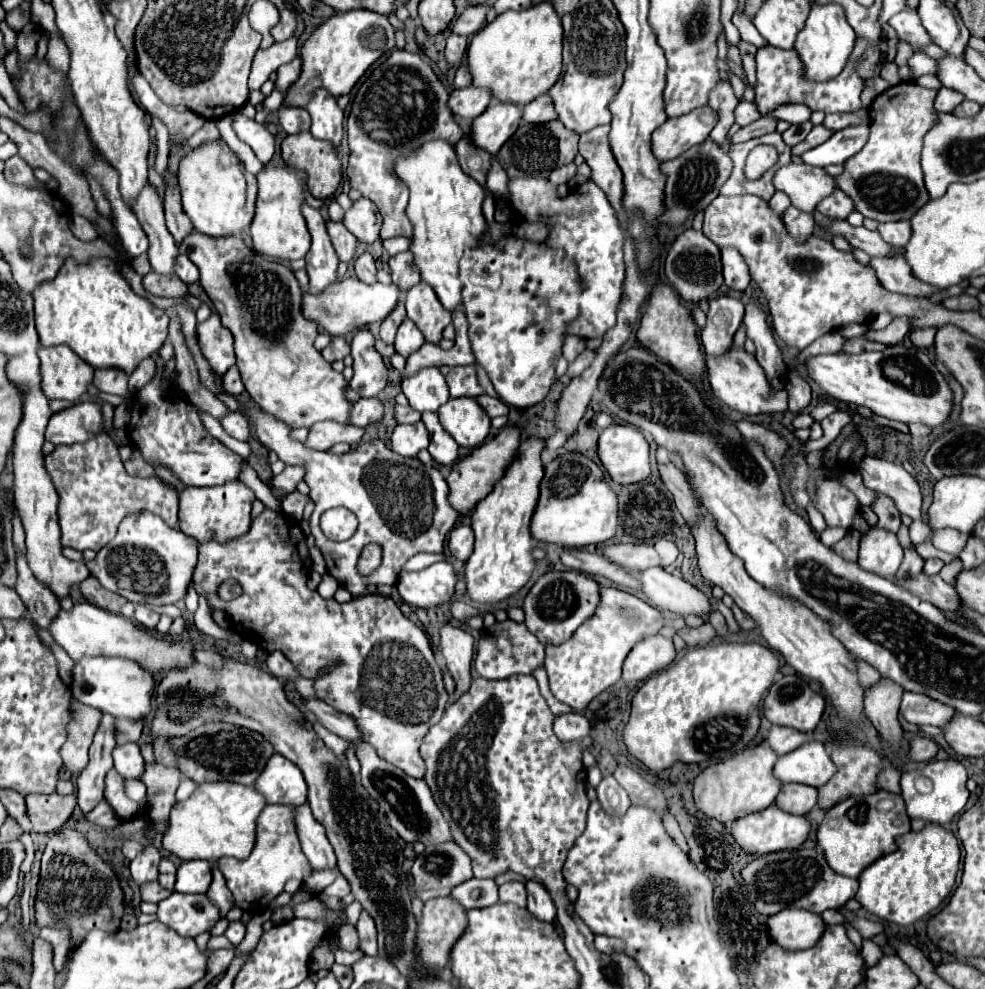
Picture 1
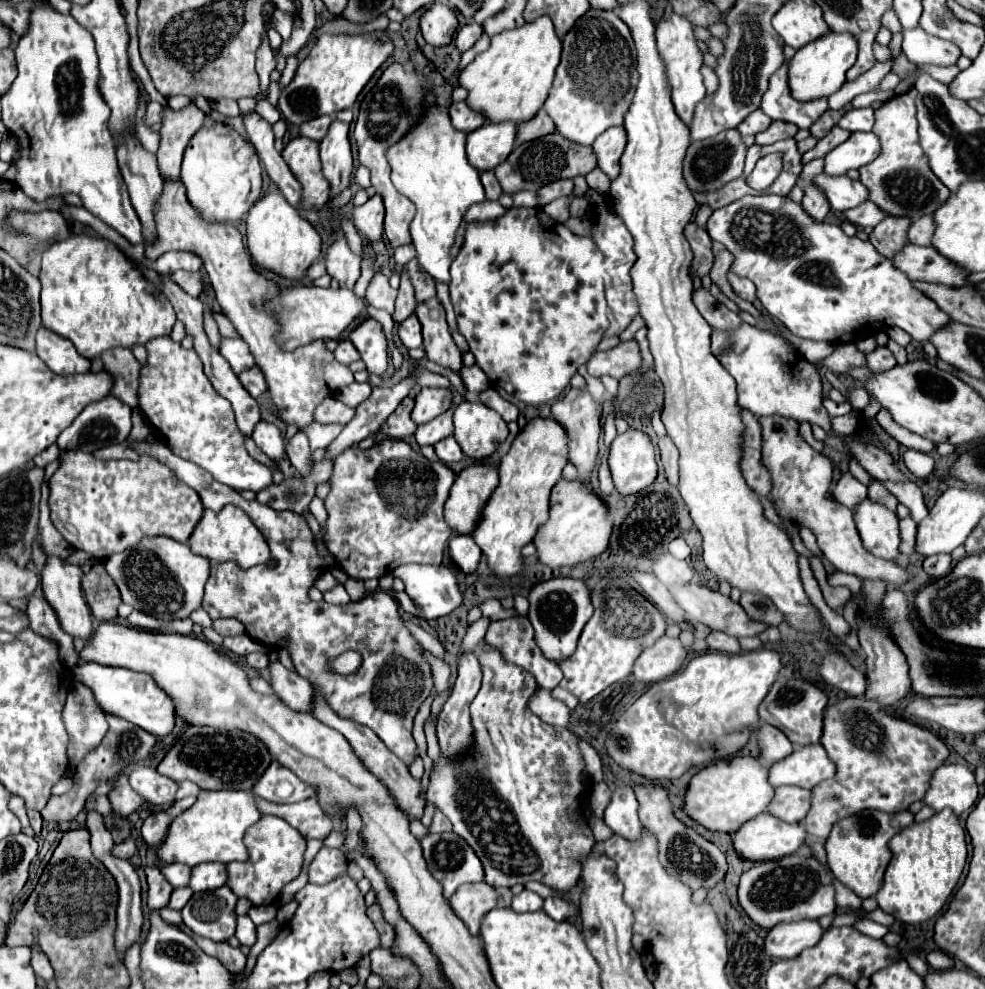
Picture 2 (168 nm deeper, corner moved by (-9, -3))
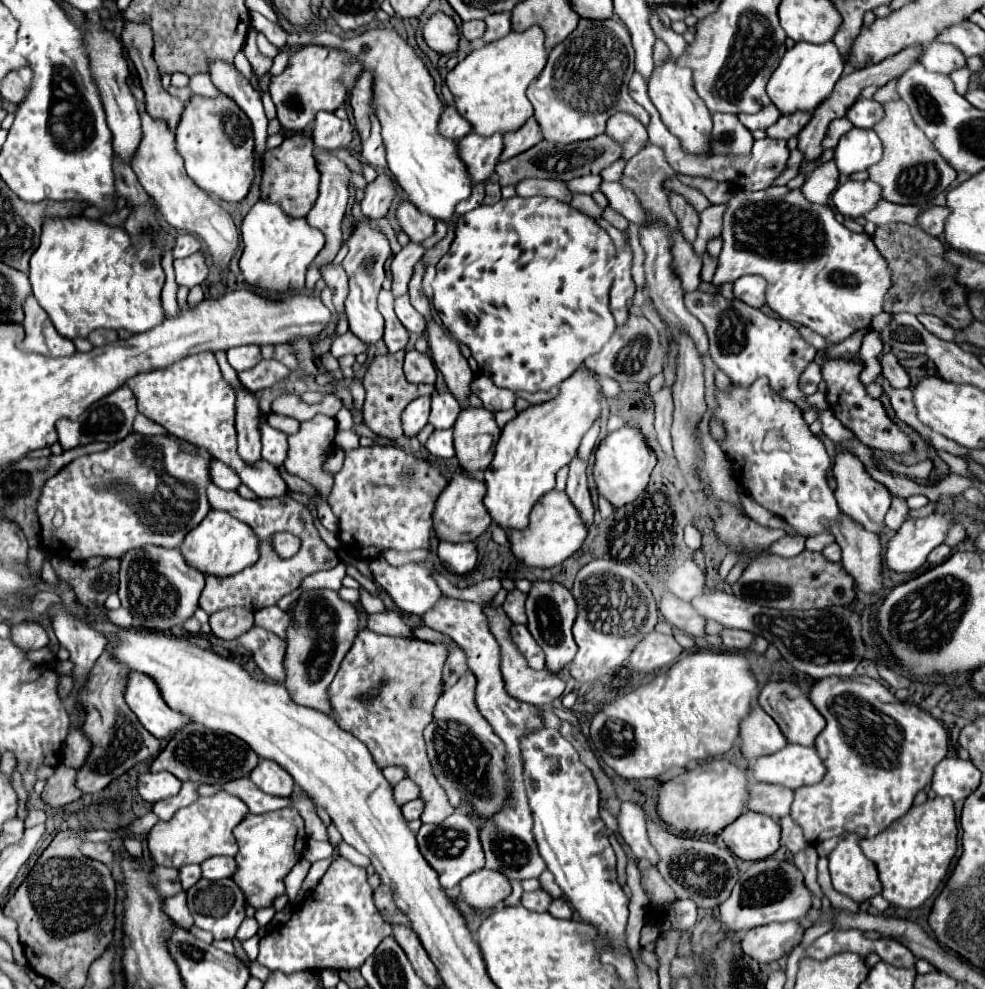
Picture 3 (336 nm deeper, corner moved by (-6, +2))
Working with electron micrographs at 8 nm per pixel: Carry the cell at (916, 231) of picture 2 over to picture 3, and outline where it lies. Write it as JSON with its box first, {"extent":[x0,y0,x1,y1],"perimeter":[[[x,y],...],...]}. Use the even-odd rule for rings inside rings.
{"extent":[919,206,949,236],"perimeter":[[[931,206],[919,216],[919,226],[931,236],[941,236],[947,216],[949,216],[947,206]]]}

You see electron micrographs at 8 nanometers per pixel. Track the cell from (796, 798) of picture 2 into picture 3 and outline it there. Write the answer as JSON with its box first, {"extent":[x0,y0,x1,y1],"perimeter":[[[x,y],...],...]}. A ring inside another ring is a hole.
{"extent":[747,782,793,818],"perimeter":[[[751,782],[749,784],[749,802],[747,810],[759,812],[771,818],[781,818],[789,814],[793,802],[793,790],[779,786],[779,784],[761,784]]]}

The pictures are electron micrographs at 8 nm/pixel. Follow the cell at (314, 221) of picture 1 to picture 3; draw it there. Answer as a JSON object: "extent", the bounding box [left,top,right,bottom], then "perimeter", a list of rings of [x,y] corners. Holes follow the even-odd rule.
{"extent":[207,60,269,156],"perimeter":[[[221,60],[209,62],[207,74],[213,80],[213,84],[223,94],[231,96],[243,108],[243,112],[251,118],[251,122],[253,122],[253,134],[255,134],[255,148],[263,156],[263,152],[265,152],[265,140],[269,136],[267,134],[269,120],[265,118],[265,112],[263,112],[261,94],[253,88],[253,84],[235,66],[229,66],[229,62],[221,62]]]}

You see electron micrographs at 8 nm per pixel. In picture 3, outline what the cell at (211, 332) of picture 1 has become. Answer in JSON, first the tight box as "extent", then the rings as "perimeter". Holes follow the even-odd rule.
{"extent":[227,344,261,372],"perimeter":[[[243,344],[243,346],[235,346],[235,348],[229,348],[227,350],[227,358],[229,358],[229,364],[237,370],[237,372],[243,372],[243,370],[249,370],[251,366],[255,366],[257,362],[261,362],[261,348],[255,346],[255,344]]]}

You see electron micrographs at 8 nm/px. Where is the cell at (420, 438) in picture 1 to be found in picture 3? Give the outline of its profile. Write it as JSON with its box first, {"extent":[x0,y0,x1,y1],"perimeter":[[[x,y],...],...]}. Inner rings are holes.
{"extent":[429,392,461,430],"perimeter":[[[439,392],[431,398],[431,416],[429,424],[435,426],[435,430],[451,428],[459,416],[461,408],[459,402],[453,398],[451,392]]]}

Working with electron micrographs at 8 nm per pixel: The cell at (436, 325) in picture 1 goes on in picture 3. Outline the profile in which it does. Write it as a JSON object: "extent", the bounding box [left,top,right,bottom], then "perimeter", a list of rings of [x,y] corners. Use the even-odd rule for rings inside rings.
{"extent":[427,322,473,408],"perimeter":[[[429,322],[427,334],[429,334],[431,356],[437,370],[443,374],[445,384],[449,392],[457,398],[459,406],[467,408],[467,402],[471,396],[469,384],[473,380],[473,372],[467,360],[461,356],[457,342],[443,328],[439,328],[437,322]]]}

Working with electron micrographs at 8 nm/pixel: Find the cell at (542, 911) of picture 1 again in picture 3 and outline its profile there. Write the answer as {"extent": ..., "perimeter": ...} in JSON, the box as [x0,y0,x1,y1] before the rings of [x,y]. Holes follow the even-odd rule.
{"extent":[549,898,573,920],"perimeter":[[[557,898],[557,900],[553,900],[553,904],[549,906],[549,914],[555,916],[555,918],[565,918],[565,920],[569,920],[569,918],[573,916],[573,910],[571,910],[571,906],[569,906],[569,902],[567,902],[565,898]]]}

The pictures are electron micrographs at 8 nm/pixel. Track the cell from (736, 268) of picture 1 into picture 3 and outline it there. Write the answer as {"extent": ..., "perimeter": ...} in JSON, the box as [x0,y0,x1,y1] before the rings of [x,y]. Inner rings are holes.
{"extent":[733,276,767,308],"perimeter":[[[741,276],[739,280],[735,280],[733,294],[753,308],[763,308],[765,306],[765,288],[767,288],[765,278]]]}

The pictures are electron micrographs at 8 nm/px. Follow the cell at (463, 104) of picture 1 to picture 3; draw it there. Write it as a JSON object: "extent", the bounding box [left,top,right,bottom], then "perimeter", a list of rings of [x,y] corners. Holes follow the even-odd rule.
{"extent":[439,106,471,140],"perimeter":[[[447,106],[439,118],[439,130],[441,134],[445,134],[445,138],[461,140],[471,132],[471,124],[455,110],[455,106]]]}

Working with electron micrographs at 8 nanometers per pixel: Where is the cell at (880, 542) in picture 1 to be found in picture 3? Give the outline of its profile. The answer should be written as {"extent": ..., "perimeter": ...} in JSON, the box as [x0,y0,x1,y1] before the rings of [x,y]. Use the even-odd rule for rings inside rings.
{"extent":[833,450,891,534],"perimeter":[[[845,450],[843,452],[835,452],[835,456],[833,456],[833,478],[837,482],[835,498],[839,502],[839,508],[847,516],[851,516],[859,524],[863,524],[865,530],[871,530],[871,532],[879,534],[883,530],[883,526],[885,526],[883,518],[885,518],[885,514],[887,514],[889,506],[891,506],[891,492],[883,484],[875,482],[869,476],[869,472],[865,470],[863,462],[855,454],[845,452]]]}

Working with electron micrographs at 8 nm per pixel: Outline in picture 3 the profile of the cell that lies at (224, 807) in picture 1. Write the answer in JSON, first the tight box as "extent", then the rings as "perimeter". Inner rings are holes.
{"extent":[149,790,247,868],"perimeter":[[[219,790],[213,798],[199,800],[187,808],[175,812],[175,816],[167,822],[157,822],[149,836],[149,852],[155,864],[181,868],[185,864],[201,864],[211,856],[235,856],[237,842],[233,838],[233,828],[247,816],[247,806],[237,796],[229,796]],[[207,802],[207,804],[203,804]]]}

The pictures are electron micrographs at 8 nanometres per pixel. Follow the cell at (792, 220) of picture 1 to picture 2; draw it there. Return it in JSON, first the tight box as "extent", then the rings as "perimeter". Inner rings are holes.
{"extent":[802,185,830,221],"perimeter":[[[808,185],[804,189],[804,199],[802,199],[802,209],[814,219],[814,221],[824,221],[824,217],[828,215],[830,211],[830,205],[828,205],[828,199],[824,197],[824,193],[814,187],[814,185]]]}

